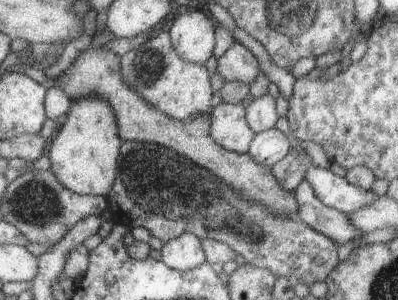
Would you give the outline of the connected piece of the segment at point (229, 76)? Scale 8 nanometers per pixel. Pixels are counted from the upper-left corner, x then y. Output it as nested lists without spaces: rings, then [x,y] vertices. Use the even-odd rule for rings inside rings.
[[[235,42],[217,62],[216,72],[226,82],[239,81],[250,86],[260,71],[255,56],[239,42]]]

